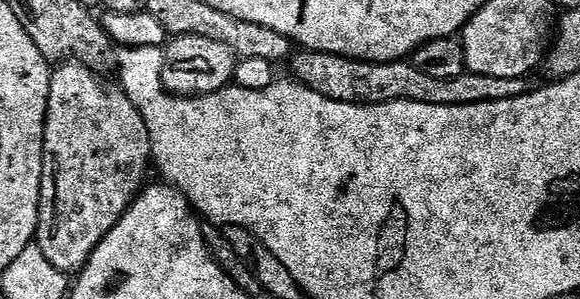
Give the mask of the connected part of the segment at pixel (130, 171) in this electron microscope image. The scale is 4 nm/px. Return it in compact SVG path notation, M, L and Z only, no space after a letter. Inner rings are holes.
M77 62L59 63L53 69L50 77L50 93L48 94L48 106L46 107L46 129L44 130L44 154L42 155L44 165L42 197L38 207L38 235L36 243L38 249L44 254L44 258L48 258L48 262L52 262L52 266L56 266L56 270L67 274L77 274L86 267L86 263L88 263L91 254L96 250L96 246L100 246L100 242L110 233L112 226L116 226L116 222L120 222L122 215L129 210L131 204L134 203L136 197L141 193L144 187L142 179L145 178L146 171L151 171L152 168L150 135L140 110L136 110L136 106L132 106L132 102L122 92L121 87L105 88L98 80L101 79L95 73Z

